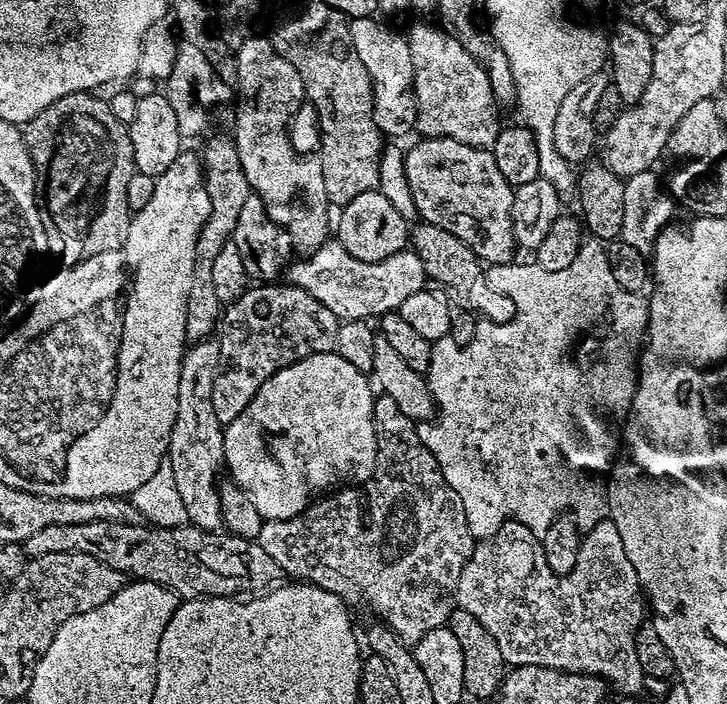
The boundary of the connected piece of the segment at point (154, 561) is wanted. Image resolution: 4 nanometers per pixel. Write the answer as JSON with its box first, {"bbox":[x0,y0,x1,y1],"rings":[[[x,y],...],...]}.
{"bbox":[22,520,285,601],"rings":[[[99,520],[78,522],[70,526],[46,526],[38,530],[38,534],[30,534],[30,538],[23,541],[22,545],[29,558],[59,552],[90,554],[90,558],[98,558],[98,562],[106,562],[106,566],[118,570],[125,578],[154,582],[158,586],[169,588],[181,601],[260,594],[285,579],[284,571],[278,566],[278,562],[274,562],[274,558],[270,558],[270,554],[266,554],[266,550],[262,550],[262,546],[256,540],[236,537],[225,530],[196,528],[190,523],[183,524],[180,528],[158,528],[148,522],[119,524]]]}

